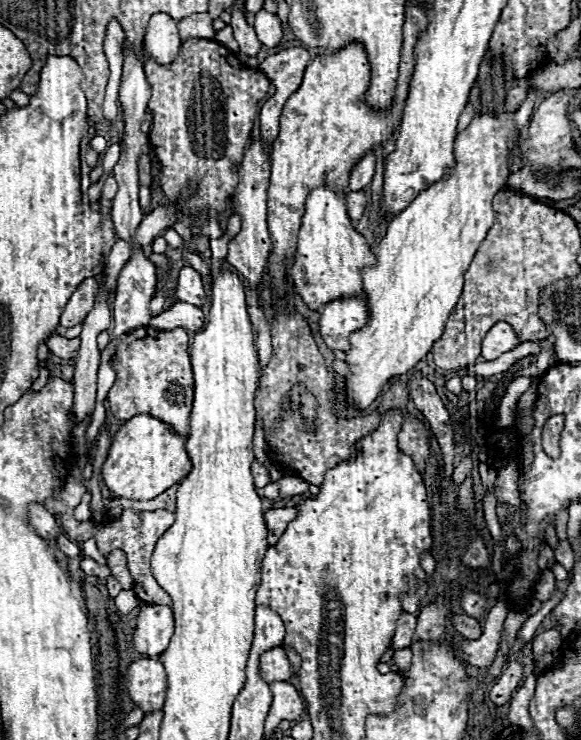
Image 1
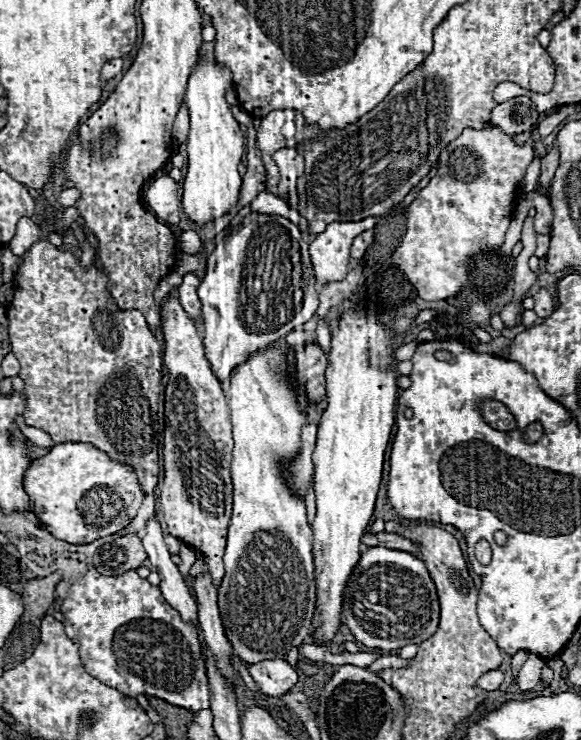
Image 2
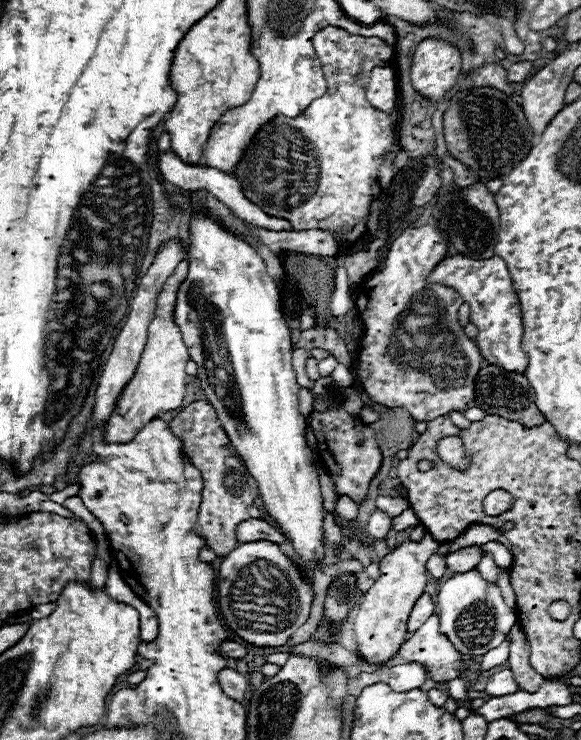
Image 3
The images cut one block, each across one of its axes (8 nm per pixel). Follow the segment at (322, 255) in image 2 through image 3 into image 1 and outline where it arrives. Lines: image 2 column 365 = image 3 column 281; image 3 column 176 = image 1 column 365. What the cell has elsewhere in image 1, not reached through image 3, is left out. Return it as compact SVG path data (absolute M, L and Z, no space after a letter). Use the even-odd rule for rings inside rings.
M366 154L354 168L350 174L350 190L358 192L364 186L368 186L372 182L372 176L376 172L376 156L374 154Z

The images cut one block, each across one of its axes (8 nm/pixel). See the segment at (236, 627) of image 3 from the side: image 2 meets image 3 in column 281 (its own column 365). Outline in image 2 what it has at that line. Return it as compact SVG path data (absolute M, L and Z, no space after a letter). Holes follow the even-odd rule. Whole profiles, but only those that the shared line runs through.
M370 546L362 552L342 594L344 624L368 648L398 650L408 644L422 644L438 630L438 612L436 588L424 562L408 552L382 546ZM390 628L400 634L390 634Z

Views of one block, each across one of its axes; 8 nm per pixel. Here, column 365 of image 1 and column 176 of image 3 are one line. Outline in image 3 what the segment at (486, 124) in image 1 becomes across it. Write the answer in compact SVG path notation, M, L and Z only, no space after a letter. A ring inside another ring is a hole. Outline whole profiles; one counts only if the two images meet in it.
M182 260L178 268L174 270L174 276L166 282L164 292L158 296L158 308L156 316L148 326L148 340L142 352L142 358L138 362L138 368L130 382L124 386L114 412L110 414L106 428L104 428L104 442L118 444L118 442L130 442L150 420L158 418L162 412L170 412L182 404L182 398L186 394L186 372L184 366L190 360L188 348L182 342L182 332L174 324L174 300L180 282L188 274L188 260Z

